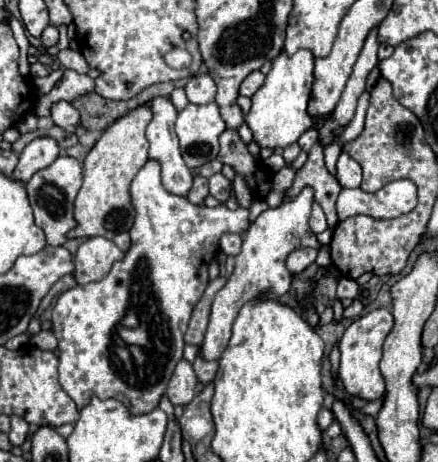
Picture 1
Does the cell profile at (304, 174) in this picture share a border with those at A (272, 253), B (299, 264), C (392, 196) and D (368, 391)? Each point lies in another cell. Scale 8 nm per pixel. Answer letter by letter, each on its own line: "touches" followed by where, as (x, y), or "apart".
A: touches (300, 192)
B: apart
C: touches (336, 205)
D: apart

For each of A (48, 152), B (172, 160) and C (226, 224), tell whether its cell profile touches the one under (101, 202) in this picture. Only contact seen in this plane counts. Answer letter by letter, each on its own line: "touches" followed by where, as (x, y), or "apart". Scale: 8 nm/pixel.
A: apart
B: touches (146, 128)
C: touches (131, 197)

